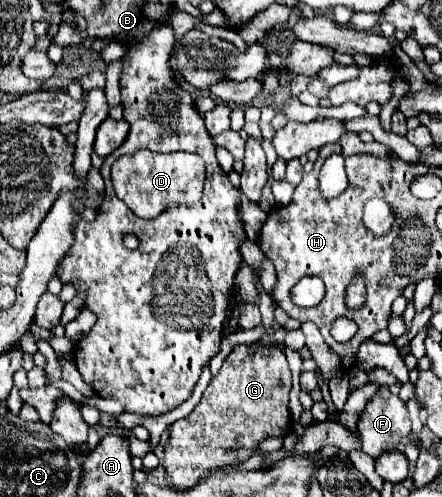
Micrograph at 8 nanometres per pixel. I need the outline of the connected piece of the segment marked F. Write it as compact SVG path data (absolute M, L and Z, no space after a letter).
M380 385L358 415L356 427L362 433L362 451L376 459L380 453L396 449L396 441L410 433L406 403L392 395L388 385Z

